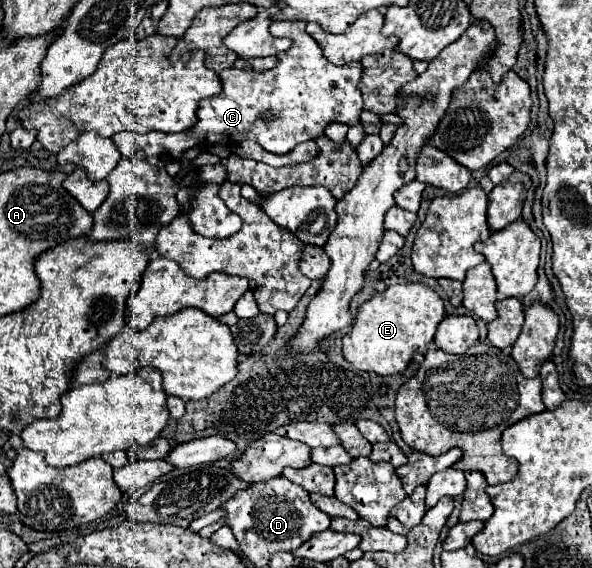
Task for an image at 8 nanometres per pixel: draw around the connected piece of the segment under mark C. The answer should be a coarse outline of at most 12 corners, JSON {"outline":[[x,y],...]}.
{"outline":[[305,22],[269,70],[221,72],[189,130],[117,132],[127,158],[253,140],[285,154],[357,124],[361,62],[335,66]]}

